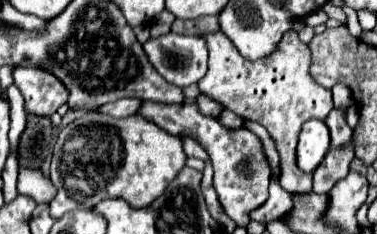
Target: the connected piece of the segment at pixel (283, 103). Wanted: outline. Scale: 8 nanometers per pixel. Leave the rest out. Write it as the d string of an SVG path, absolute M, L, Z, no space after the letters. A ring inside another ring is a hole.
M220 30L202 36L210 50L208 72L198 82L204 96L216 100L220 106L232 110L242 120L252 120L262 124L280 154L280 186L290 194L304 194L312 190L312 174L304 174L296 166L296 142L300 128L310 118L326 118L332 110L332 92L316 84L308 72L310 68L310 48L300 42L294 30L288 30L280 40L280 46L268 58L256 62L244 60L244 56L232 46L232 40Z

